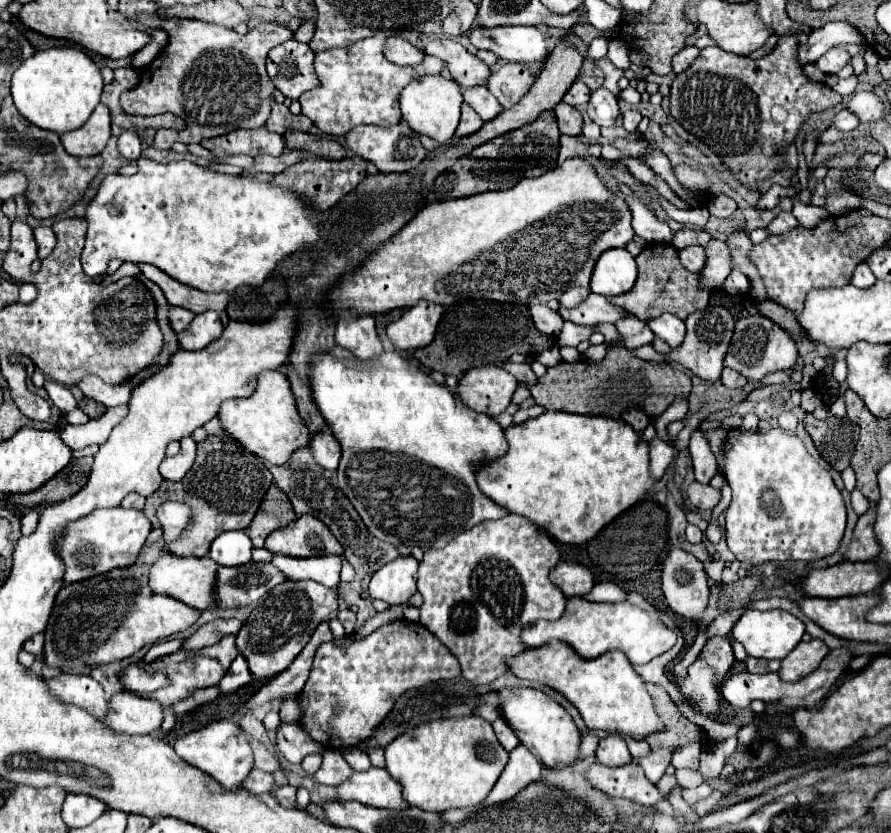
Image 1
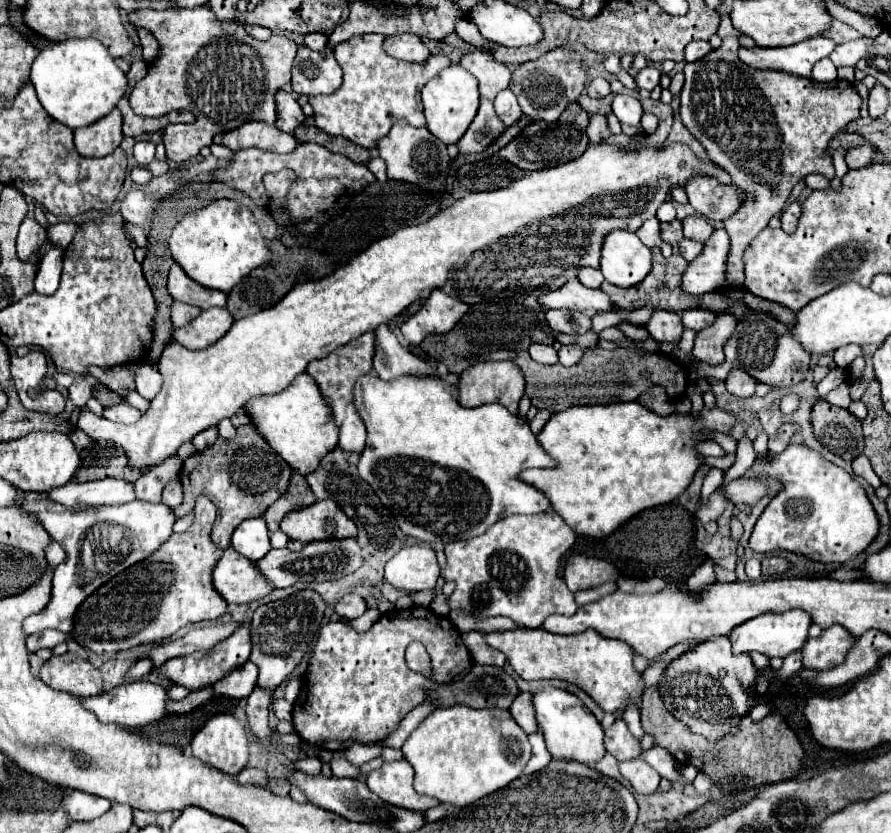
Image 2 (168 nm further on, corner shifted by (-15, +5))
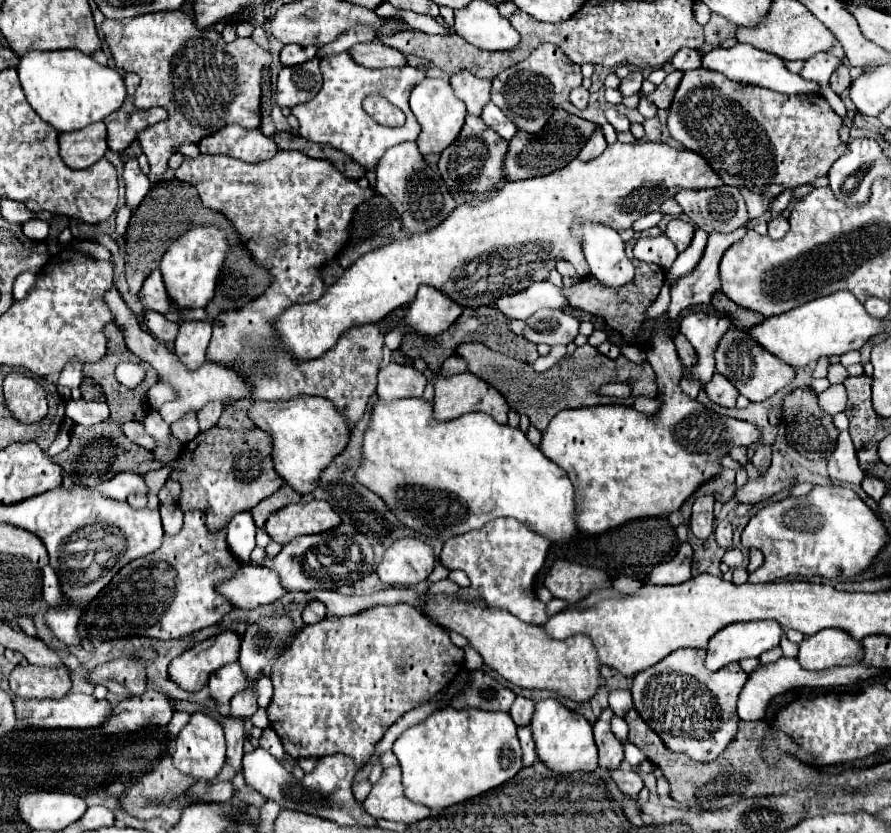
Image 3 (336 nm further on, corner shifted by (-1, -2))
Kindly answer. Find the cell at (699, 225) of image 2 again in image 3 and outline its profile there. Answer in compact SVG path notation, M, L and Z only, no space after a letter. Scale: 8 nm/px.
M674 217L670 223L668 223L668 227L666 227L666 237L676 245L676 249L678 251L684 251L688 245L690 245L690 241L692 241L692 235L694 235L694 225L690 223L690 221L684 221L684 219L678 219L678 217Z

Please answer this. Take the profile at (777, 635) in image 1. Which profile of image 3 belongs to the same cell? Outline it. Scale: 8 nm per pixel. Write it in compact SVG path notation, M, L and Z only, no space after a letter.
M778 621L728 625L710 639L704 665L710 671L718 671L734 661L760 657L762 653L780 645L782 633L784 631L782 625L778 625Z

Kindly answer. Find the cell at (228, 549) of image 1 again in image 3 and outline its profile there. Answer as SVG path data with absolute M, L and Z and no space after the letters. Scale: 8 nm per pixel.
M238 513L226 527L226 543L232 551L232 555L238 559L238 563L248 563L250 553L254 551L256 525L250 517L250 513Z

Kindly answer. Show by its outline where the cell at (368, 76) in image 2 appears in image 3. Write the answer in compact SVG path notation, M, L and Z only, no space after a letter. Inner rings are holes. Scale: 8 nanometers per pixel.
M344 51L338 55L324 57L320 61L320 69L324 75L324 85L322 85L320 93L312 101L296 105L292 109L292 115L300 123L298 133L304 139L314 141L314 143L332 145L332 147L348 153L356 163L360 163L366 169L376 167L376 163L380 161L380 157L384 155L386 149L390 149L402 141L416 141L416 137L420 133L420 125L408 107L408 97L410 97L414 85L418 85L418 81L422 81L426 77L426 71L422 67L404 65L404 67L368 69L368 67L358 65L350 57L350 51ZM368 95L380 95L380 97L388 99L394 107L402 109L406 113L406 123L402 127L378 125L362 107L362 101Z

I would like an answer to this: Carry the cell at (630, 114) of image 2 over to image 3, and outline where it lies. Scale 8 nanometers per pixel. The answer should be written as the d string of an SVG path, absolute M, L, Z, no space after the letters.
M608 107L608 109L604 111L604 115L606 115L608 123L610 123L616 131L628 131L628 129L630 129L628 117L626 117L622 111L618 111L616 107Z

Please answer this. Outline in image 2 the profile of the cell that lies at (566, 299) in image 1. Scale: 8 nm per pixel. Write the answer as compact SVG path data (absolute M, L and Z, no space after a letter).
M580 268L578 270L578 280L584 282L584 286L588 286L588 288L598 288L602 284L604 276L596 268Z

